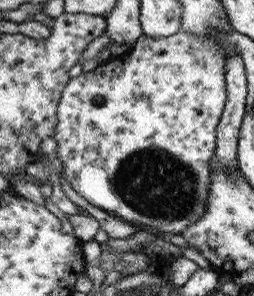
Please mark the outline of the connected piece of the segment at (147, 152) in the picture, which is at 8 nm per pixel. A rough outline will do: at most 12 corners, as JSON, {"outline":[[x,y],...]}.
{"outline":[[179,29],[68,79],[61,176],[131,225],[205,213],[222,48]]}

